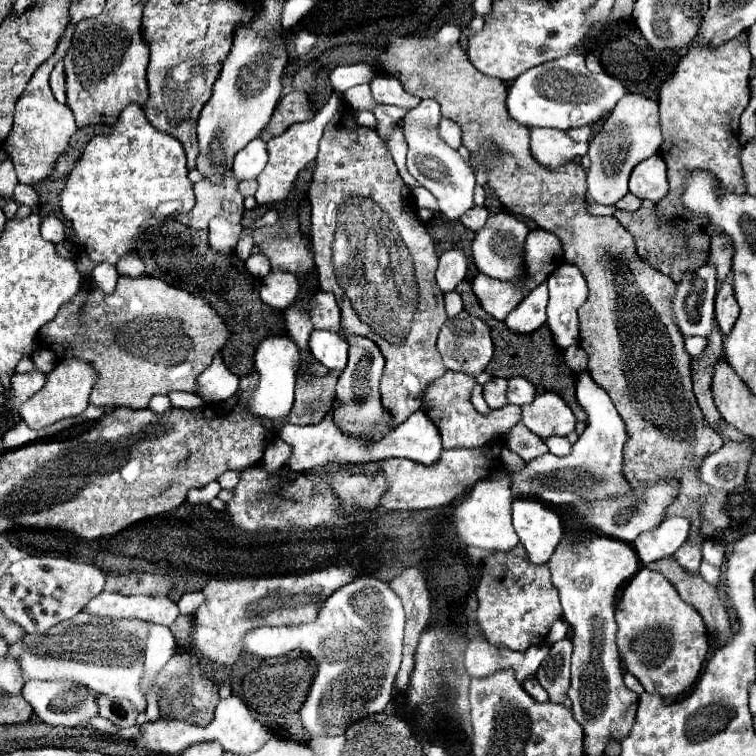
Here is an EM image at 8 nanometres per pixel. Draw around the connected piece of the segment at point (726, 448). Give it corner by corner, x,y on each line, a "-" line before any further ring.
725,443
719,451
709,453
701,459
697,477
717,491
733,493
745,487
745,473
749,465
749,443

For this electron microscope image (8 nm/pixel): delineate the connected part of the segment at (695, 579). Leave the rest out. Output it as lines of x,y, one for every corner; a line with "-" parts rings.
665,557
661,561
653,561
651,565
647,565
651,571
659,571
663,573
671,585
677,589
677,593
681,595
681,599
689,605
693,605
707,629
717,637
717,641
727,641
729,639
729,615
719,599
719,593
713,585
709,585
699,573
689,573
687,569
683,569
675,557

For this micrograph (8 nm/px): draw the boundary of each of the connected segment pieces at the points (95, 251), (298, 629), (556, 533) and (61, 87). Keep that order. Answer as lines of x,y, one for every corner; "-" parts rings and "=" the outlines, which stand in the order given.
127,105
117,123
111,127
109,135
95,135
87,143
61,191
61,213
71,221
77,237
77,251
87,253
95,265
101,261
117,265
121,257
135,253
137,243
143,241
143,233
149,227
163,225
167,219
173,219
179,213
189,213
195,207
195,195
185,163
187,159
183,145
175,137
157,131
147,121
141,105
=
359,575
349,585
343,585
341,589
333,591
327,601
323,601
319,615
313,623
303,625
283,625
283,627
257,627
245,635
245,651
259,657
281,657
289,651
303,651
311,655
317,663
317,687
309,689
309,695
301,707
301,721
303,727
311,733
311,737
317,735
341,735
345,729
357,721
359,717
367,717
373,713
379,713
385,709
385,705
393,697
393,681
401,665
401,649
403,649
403,625
405,625
405,613
401,599
393,593
393,589
379,581
373,575
=
533,499
513,501
513,527
533,565
547,563
563,537
559,515
=
59,61
51,73
51,90
55,99
61,104
66,104
65,93
65,67
63,61

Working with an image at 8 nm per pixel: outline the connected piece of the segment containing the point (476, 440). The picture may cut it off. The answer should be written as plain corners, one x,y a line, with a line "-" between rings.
447,371
443,377
435,379
425,389
421,409
441,429
445,449
463,449
463,447
465,449
475,449
475,447
481,447
485,443
497,441
513,425
517,425
519,419
521,419
521,409
519,407
515,407
515,417
485,417
485,415
477,413
475,407
471,405
473,385
475,385
473,377
469,377
465,373
457,373
457,371

